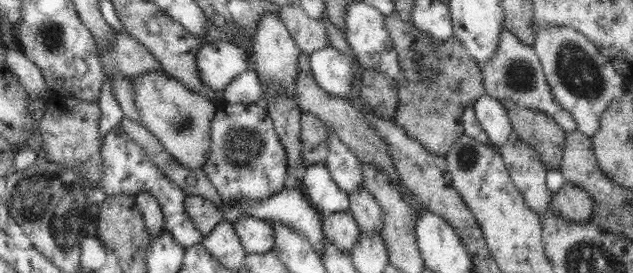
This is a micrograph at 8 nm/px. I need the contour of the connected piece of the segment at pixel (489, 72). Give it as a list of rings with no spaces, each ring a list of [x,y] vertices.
[[[505,25],[499,36],[495,54],[491,60],[480,64],[480,70],[483,76],[484,91],[491,97],[498,100],[511,100],[515,105],[531,109],[531,111],[541,111],[551,117],[566,132],[577,130],[577,123],[573,120],[573,116],[555,101],[535,49],[521,43],[521,40],[511,34]]]

